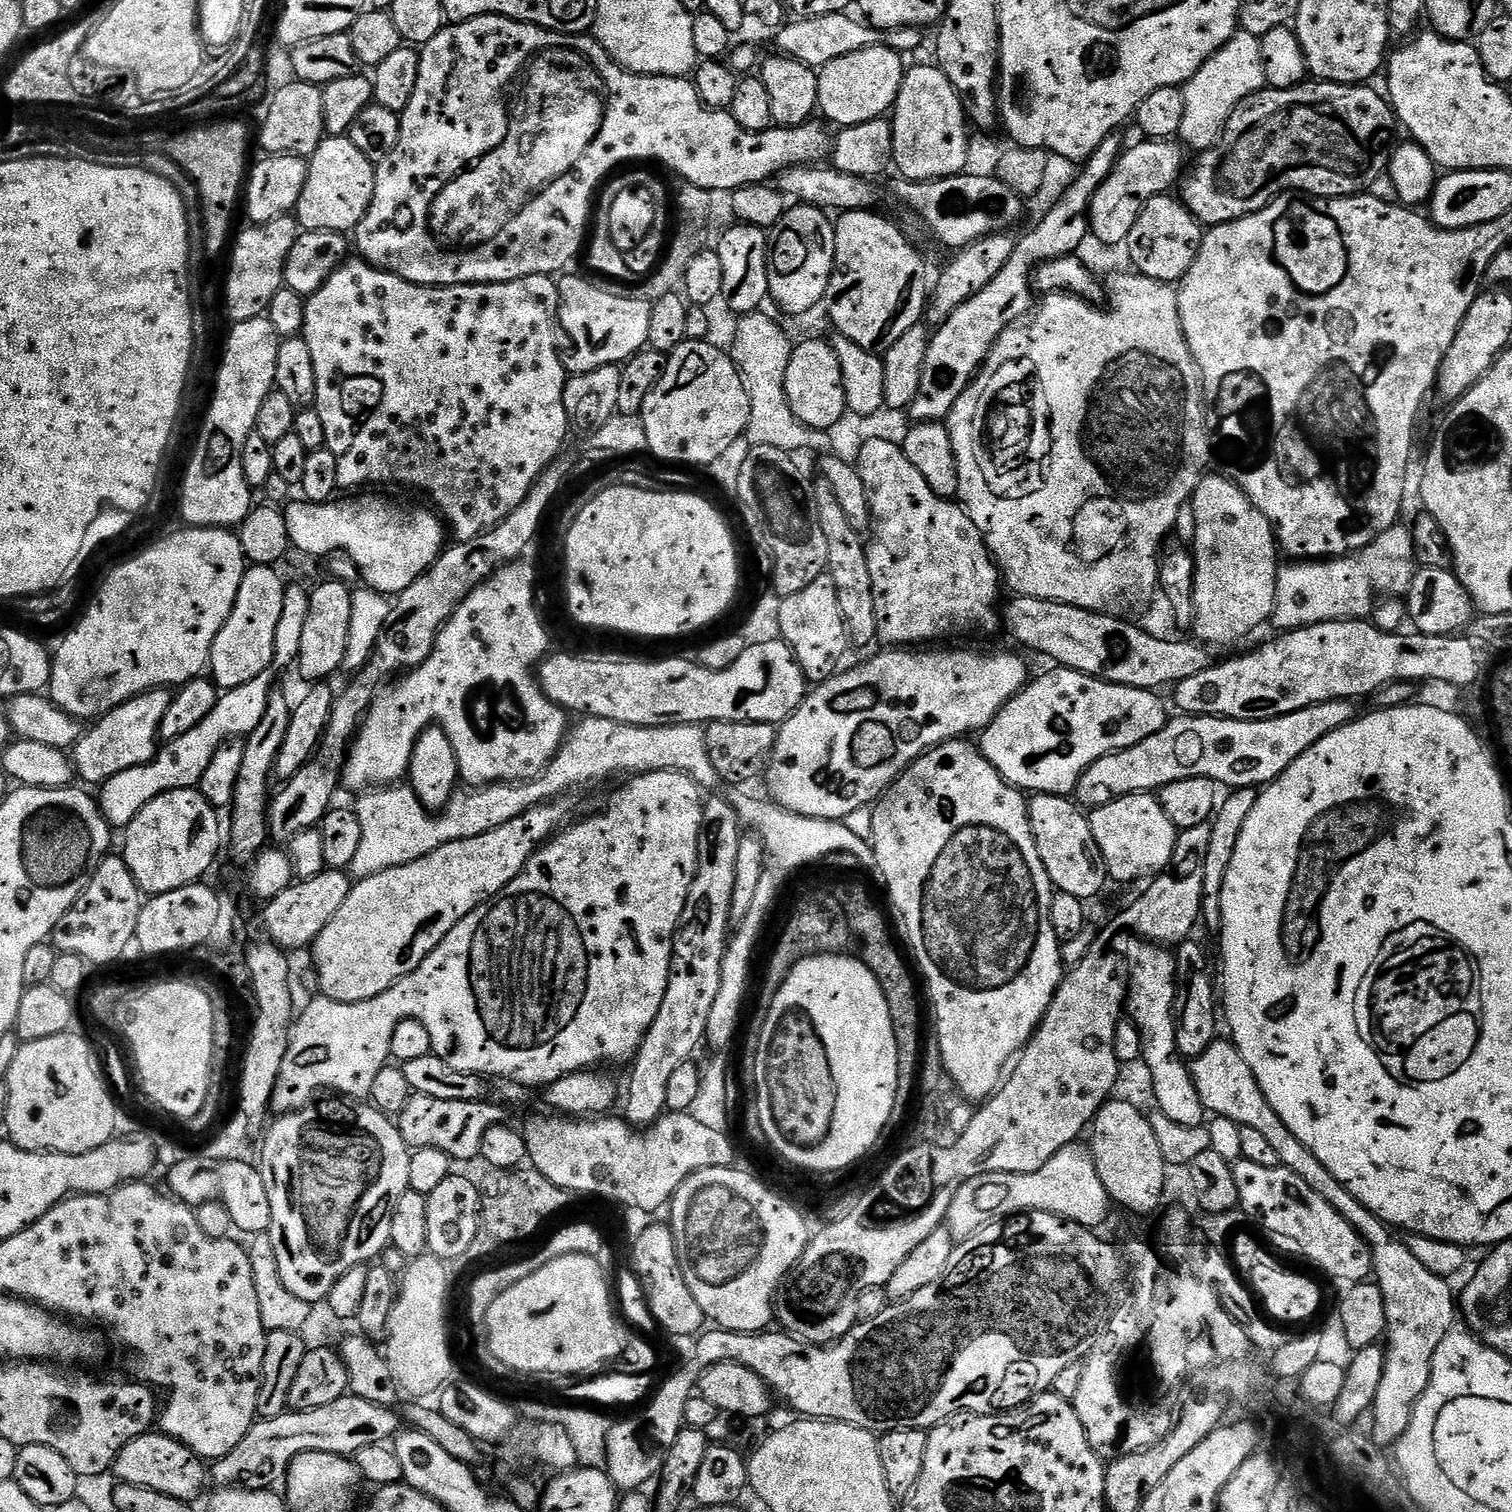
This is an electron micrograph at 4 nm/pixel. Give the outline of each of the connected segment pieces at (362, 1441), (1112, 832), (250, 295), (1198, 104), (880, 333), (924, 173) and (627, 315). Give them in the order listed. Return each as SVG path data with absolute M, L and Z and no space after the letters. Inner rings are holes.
M346 1394L338 1398L338 1402L330 1402L330 1406L321 1406L319 1410L302 1410L301 1412L286 1411L269 1420L257 1419L252 1429L222 1458L211 1461L210 1480L216 1483L217 1489L235 1488L243 1485L251 1492L272 1490L285 1479L288 1468L294 1462L296 1456L310 1451L320 1451L322 1454L332 1454L352 1458L358 1450L375 1444L388 1444L401 1431L402 1420L391 1408L383 1408L374 1402L366 1402L366 1398Z
M1135 792L1109 804L1093 807L1088 821L1090 830L1094 830L1094 842L1098 842L1098 850L1102 850L1104 864L1113 881L1121 880L1124 884L1131 880L1147 881L1171 865L1178 830L1174 822L1166 818L1166 810L1162 810L1153 793Z
M287 214L265 224L253 223L240 237L235 237L230 248L232 265L228 268L228 285L224 288L229 321L241 324L267 313L270 298L274 298L274 294L278 294L278 290L285 287L286 262L301 231L295 215Z
M1240 30L1232 40L1215 52L1183 85L1186 98L1186 115L1182 118L1182 130L1178 140L1185 149L1193 148L1199 154L1210 150L1220 141L1228 119L1235 114L1243 100L1263 92L1266 87L1264 78L1264 50L1261 41L1254 34Z
M865 210L841 212L835 217L836 257L822 304L828 307L828 316L839 335L850 338L850 342L858 342L862 350L883 354L902 338L902 334L906 334L906 330L921 323L930 300L930 276L928 280L928 268L919 250L886 217L876 214Z
M929 64L905 71L890 113L892 162L895 171L900 171L897 173L906 180L942 180L961 175L966 166L970 124L964 104L944 71Z
M565 275L559 281L560 314L559 327L572 339L576 353L567 357L569 373L589 372L611 364L620 366L638 352L645 351L650 334L651 304L628 296L615 296L580 276Z

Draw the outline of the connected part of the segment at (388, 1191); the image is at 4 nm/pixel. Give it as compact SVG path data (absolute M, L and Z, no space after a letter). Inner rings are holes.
M328 1098L332 1100L324 1100L313 1102L307 1108L297 1108L295 1112L285 1112L276 1121L271 1121L270 1127L267 1129L266 1135L262 1140L264 1149L260 1152L260 1160L258 1159L258 1167L262 1174L262 1182L266 1182L266 1195L270 1197L270 1214L272 1215L272 1227L270 1235L273 1240L274 1254L277 1255L278 1272L281 1274L282 1282L286 1286L286 1290L290 1290L295 1298L300 1298L302 1302L306 1302L311 1306L323 1305L327 1301L328 1296L334 1290L334 1286L348 1272L361 1266L368 1266L375 1256L380 1256L392 1242L392 1219L394 1218L394 1210L398 1206L398 1202L402 1198L402 1194L410 1191L408 1183L410 1182L410 1158L412 1152L407 1142L402 1138L402 1134L396 1128L395 1123L383 1112L379 1112L373 1108L371 1103L356 1102L351 1108L349 1101L344 1098Z

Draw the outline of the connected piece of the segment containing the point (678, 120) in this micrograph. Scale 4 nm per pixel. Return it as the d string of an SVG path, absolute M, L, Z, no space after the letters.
M479 16L473 20L462 20L453 23L451 26L446 26L438 34L434 34L434 38L430 38L430 42L423 45L423 47L419 49L419 53L418 83L414 85L414 94L410 94L410 102L406 102L406 110L400 113L398 146L394 146L394 150L390 150L390 158L382 158L382 162L376 165L374 198L370 202L370 206L366 210L362 222L356 229L354 229L354 237L356 236L356 244L354 240L354 248L355 251L356 248L360 251L357 253L359 253L363 259L367 260L372 267L381 268L382 271L394 274L398 278L402 278L411 284L426 284L430 288L449 288L455 284L501 284L502 282L514 282L518 278L526 278L527 276L552 276L560 271L560 273L563 273L565 271L563 268L566 267L567 264L579 254L579 252L581 255L582 245L586 240L586 229L590 224L590 219L588 220L588 207L592 204L592 195L595 194L596 187L603 182L604 175L606 175L607 172L614 171L619 164L624 164L627 160L657 160L658 163L665 164L670 171L677 172L682 178L681 181L698 186L702 190L710 190L714 194L721 194L720 192L731 194L738 188L745 188L748 184L762 184L771 181L773 178L779 177L781 172L788 171L789 168L819 165L821 161L823 161L820 159L822 159L823 156L825 159L830 152L830 136L827 136L827 134L816 125L816 122L809 122L802 126L798 126L797 128L778 128L773 126L759 134L744 132L742 126L738 126L738 122L734 122L731 111L705 108L698 98L695 83L693 83L691 79L683 76L637 76L635 72L630 72L627 68L622 68L619 64L613 62L601 44L588 34L581 34L579 36L561 36L558 32L548 32L546 29L539 28L533 24L520 24L516 20L508 20L504 16Z

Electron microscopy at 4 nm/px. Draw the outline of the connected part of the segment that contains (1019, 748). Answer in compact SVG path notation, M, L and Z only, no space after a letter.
M1056 666L1052 669L1054 669L1053 672L1048 672L1045 676L1038 677L1037 680L1035 677L1031 682L1025 684L1021 692L991 720L983 732L979 733L978 747L983 752L985 758L1000 771L1001 776L1012 787L1019 788L1028 794L1045 792L1046 794L1054 794L1055 796L1071 797L1075 793L1082 774L1095 760L1103 756L1108 756L1111 752L1121 752L1130 746L1138 746L1138 742L1150 738L1150 734L1158 734L1158 730L1162 730L1168 725L1170 713L1164 709L1164 704L1156 697L1159 695L1155 691L1146 688L1131 688L1130 686L1122 686L1121 684L1111 684L1105 680L1099 680L1098 678L1087 676L1081 672L1075 672L1069 668Z

